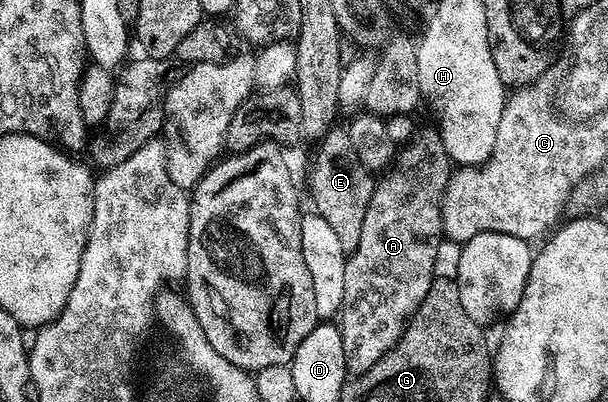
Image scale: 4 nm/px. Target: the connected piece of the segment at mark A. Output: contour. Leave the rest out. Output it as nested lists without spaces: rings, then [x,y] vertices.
[[[429,125],[397,152],[392,168],[375,186],[368,213],[364,213],[360,245],[347,254],[344,265],[340,328],[346,370],[351,376],[372,369],[396,346],[436,277],[436,249],[444,241],[442,195],[451,174],[452,162],[438,128]]]

